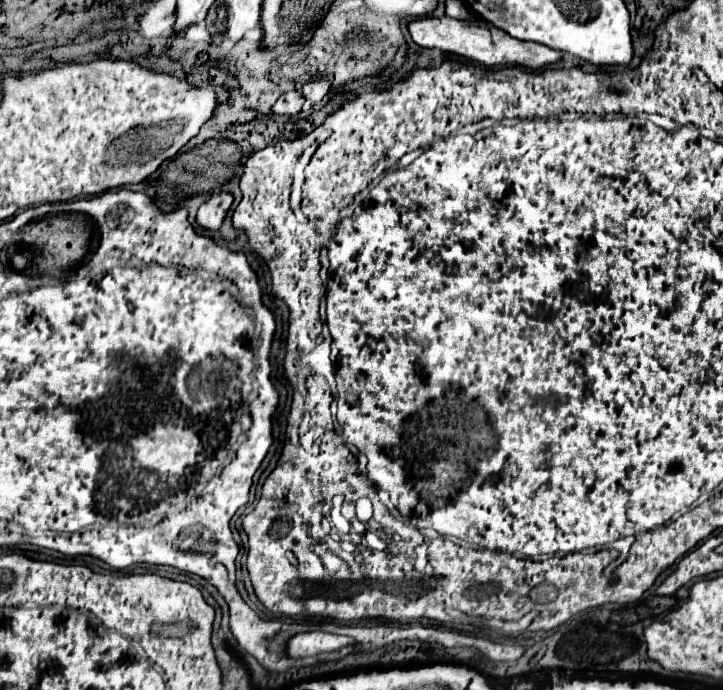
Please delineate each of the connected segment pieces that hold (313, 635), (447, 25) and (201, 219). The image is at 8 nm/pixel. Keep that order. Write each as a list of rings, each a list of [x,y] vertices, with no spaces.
[[[306,632],[306,634],[296,634],[294,638],[290,638],[288,654],[294,658],[300,658],[300,656],[312,656],[312,654],[322,654],[322,652],[334,652],[348,644],[356,644],[356,642],[348,636],[336,636],[336,634],[326,634],[326,632]]]
[[[426,16],[420,20],[408,22],[408,32],[412,40],[422,48],[436,48],[442,52],[452,52],[452,54],[476,60],[484,66],[526,66],[530,70],[538,70],[562,58],[558,50],[546,50],[544,46],[538,46],[534,42],[532,44],[514,42],[514,38],[510,38],[508,34],[502,34],[502,30],[494,30],[494,26],[490,26],[488,22],[478,22],[476,18],[454,20],[448,16],[442,16],[442,18]]]
[[[224,190],[208,196],[208,200],[198,208],[198,216],[196,216],[198,224],[204,226],[206,230],[216,232],[220,228],[224,216],[226,216],[226,212],[230,210],[232,200],[234,200],[232,194],[224,192]]]

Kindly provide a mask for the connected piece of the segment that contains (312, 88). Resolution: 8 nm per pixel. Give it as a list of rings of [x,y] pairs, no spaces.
[[[318,78],[318,80],[312,80],[312,82],[306,82],[304,88],[302,88],[304,96],[314,100],[314,102],[320,102],[328,92],[330,92],[330,82],[326,78]]]

